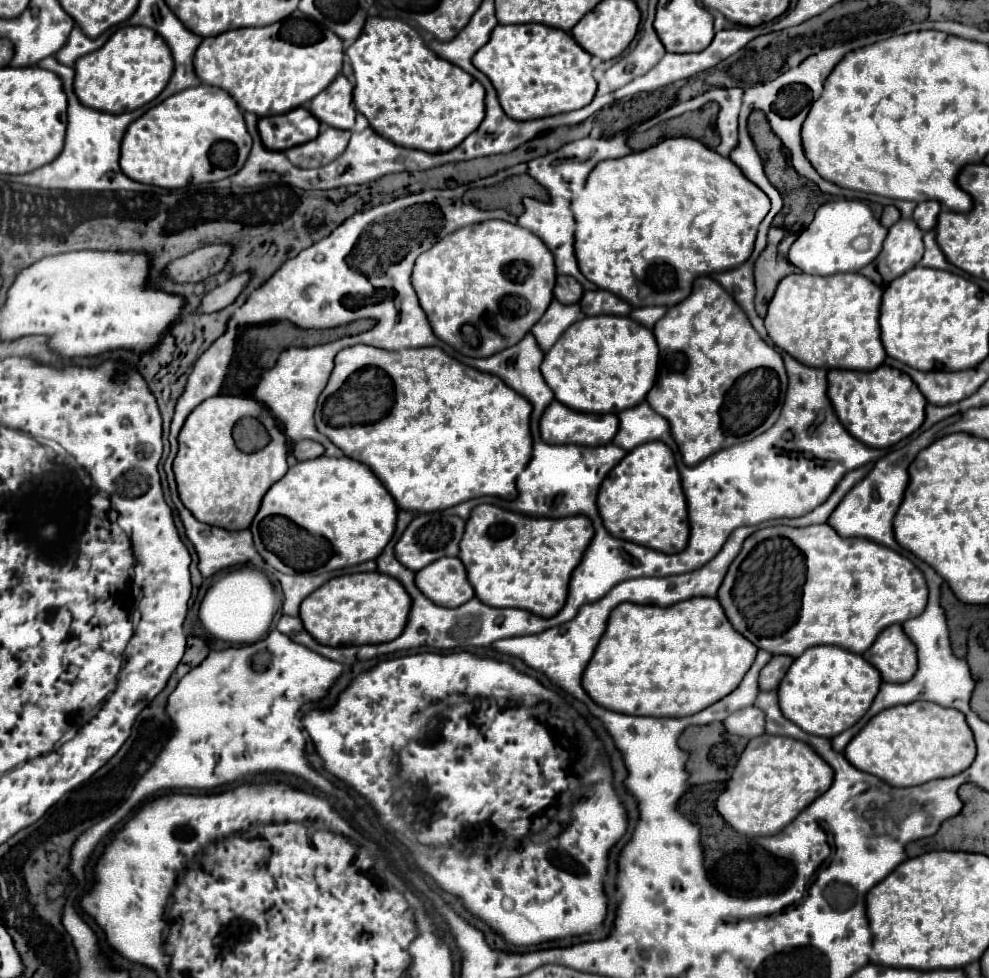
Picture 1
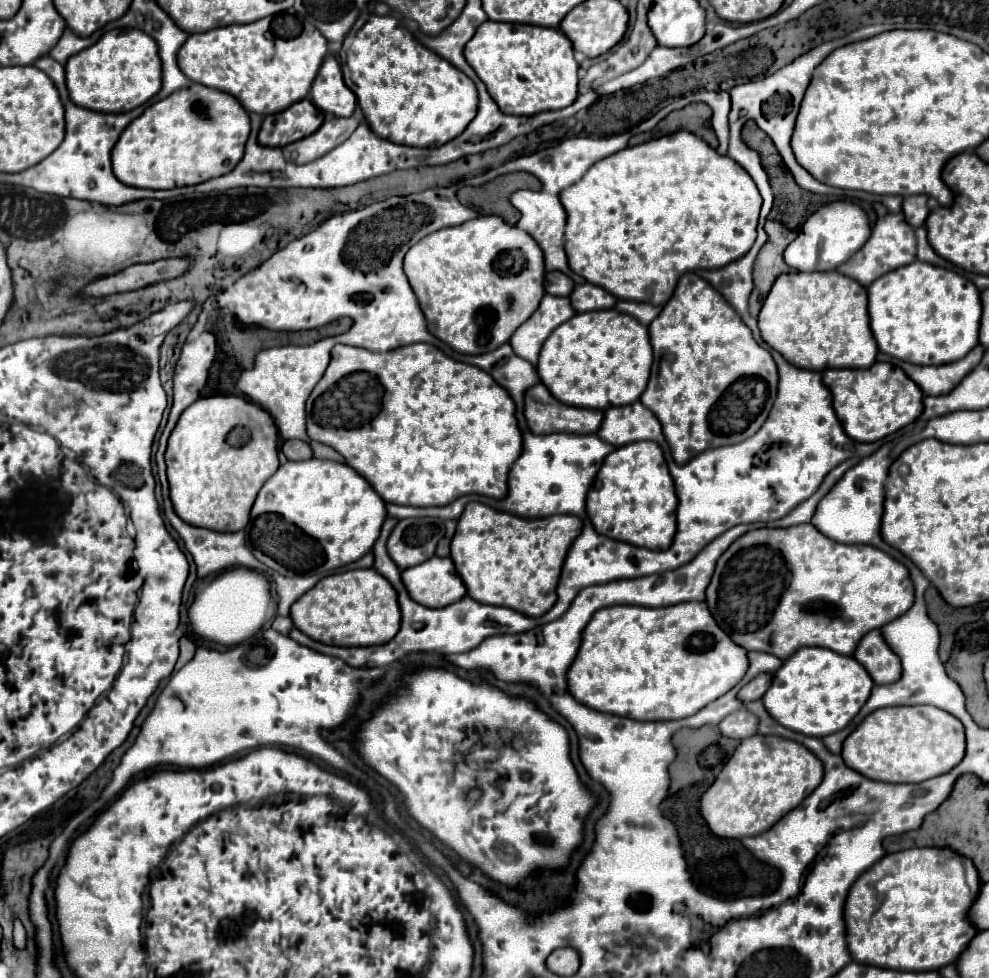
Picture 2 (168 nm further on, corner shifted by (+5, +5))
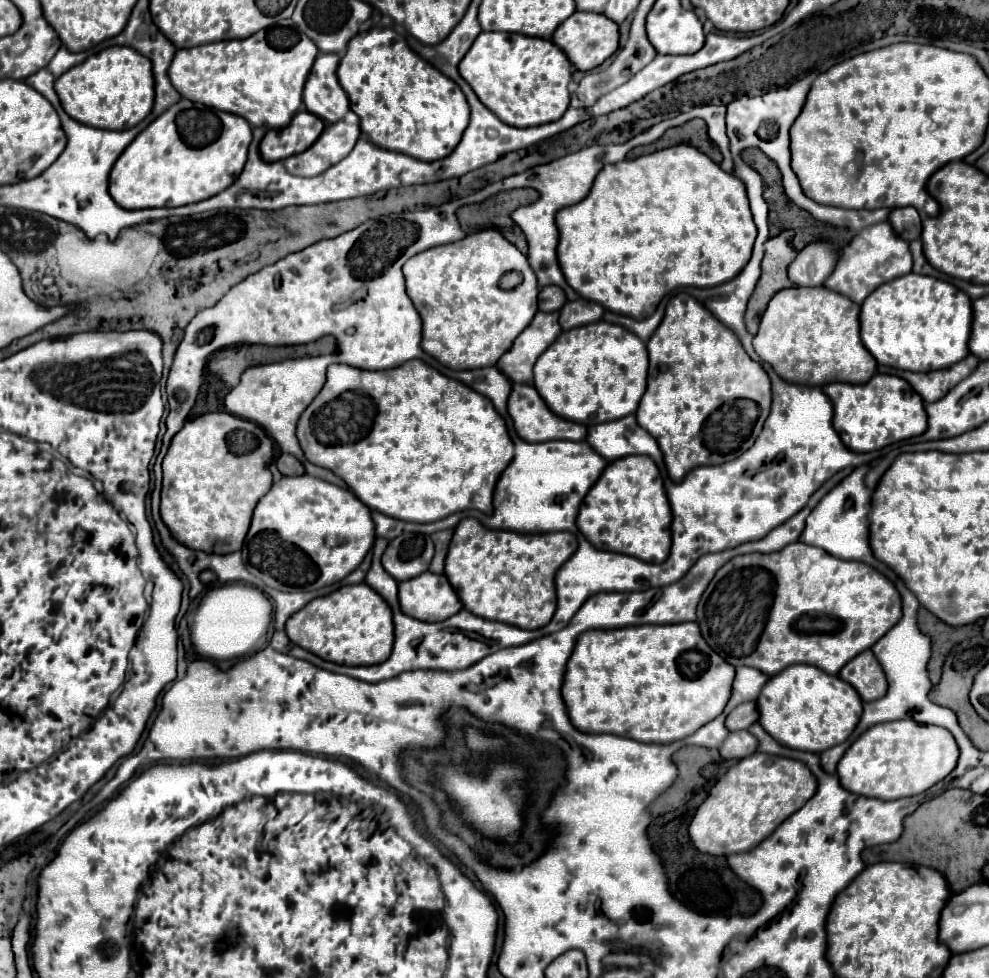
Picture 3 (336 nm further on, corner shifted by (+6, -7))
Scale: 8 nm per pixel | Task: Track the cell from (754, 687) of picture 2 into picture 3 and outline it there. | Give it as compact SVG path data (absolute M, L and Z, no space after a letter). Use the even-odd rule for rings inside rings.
M754 701L750 703L742 703L738 705L728 717L726 717L726 727L728 731L740 731L740 729L748 729L752 723L758 721L758 711Z

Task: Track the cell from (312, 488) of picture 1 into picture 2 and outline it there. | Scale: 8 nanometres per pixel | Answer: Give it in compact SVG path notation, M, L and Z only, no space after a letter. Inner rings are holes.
M287 461L261 487L251 509L251 543L277 563L303 575L321 575L371 551L387 517L377 491L339 461Z

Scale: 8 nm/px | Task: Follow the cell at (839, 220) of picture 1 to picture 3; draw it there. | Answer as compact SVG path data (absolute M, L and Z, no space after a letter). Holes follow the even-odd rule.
M810 243L804 247L788 269L788 277L794 285L818 287L836 265L836 251L826 243Z

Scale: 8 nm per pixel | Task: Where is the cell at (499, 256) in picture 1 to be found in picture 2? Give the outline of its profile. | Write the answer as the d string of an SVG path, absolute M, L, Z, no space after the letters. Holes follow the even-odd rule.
M479 215L463 225L427 235L407 251L405 275L427 319L429 333L469 355L489 353L507 343L545 295L541 247L527 231L495 215Z

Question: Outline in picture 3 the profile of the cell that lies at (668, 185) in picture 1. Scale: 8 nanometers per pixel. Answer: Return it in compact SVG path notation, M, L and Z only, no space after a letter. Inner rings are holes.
M676 145L676 147L656 151L652 155L638 157L634 161L620 161L614 165L606 165L598 173L598 177L592 185L592 191L588 193L588 197L584 201L564 207L556 213L556 227L560 233L558 249L556 249L558 251L558 265L562 269L568 285L580 297L584 297L588 301L596 301L598 305L604 305L604 309L632 317L632 319L650 317L656 311L662 297L668 295L670 291L674 291L676 287L716 287L716 285L722 285L724 281L730 281L748 263L748 257L752 253L752 245L756 239L756 225L754 225L752 213L748 209L746 187L742 185L742 181L738 177L722 171L720 165L716 165L710 157L706 157L696 147L690 147L690 145Z

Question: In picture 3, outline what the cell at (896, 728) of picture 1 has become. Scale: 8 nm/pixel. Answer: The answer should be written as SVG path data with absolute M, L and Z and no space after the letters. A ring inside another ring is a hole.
M910 719L870 727L860 735L838 763L838 781L850 793L884 801L924 793L942 781L958 761L958 745L948 729L922 725Z

